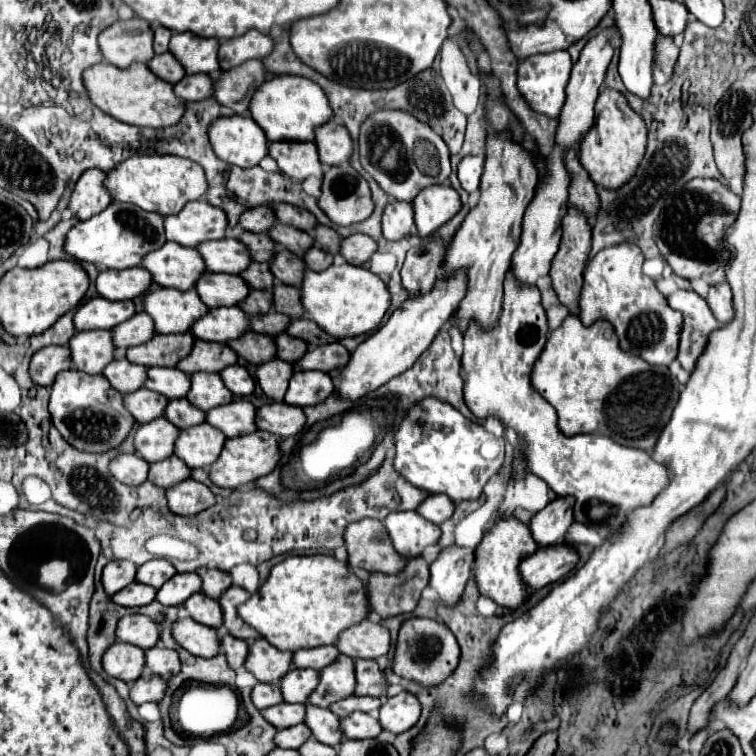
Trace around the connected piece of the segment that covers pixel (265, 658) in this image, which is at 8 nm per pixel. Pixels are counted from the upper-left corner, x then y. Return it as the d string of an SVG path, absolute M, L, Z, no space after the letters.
M256 639L250 643L248 657L244 661L244 667L260 681L260 683L276 683L286 671L292 669L290 663L290 651L278 651L266 639Z

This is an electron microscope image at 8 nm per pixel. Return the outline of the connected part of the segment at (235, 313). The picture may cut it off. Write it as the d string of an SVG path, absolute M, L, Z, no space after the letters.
M218 307L210 309L206 315L196 319L190 327L190 333L202 341L226 343L236 339L246 331L246 313L238 307Z

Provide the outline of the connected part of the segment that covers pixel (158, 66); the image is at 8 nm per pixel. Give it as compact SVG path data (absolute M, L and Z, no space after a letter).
M172 53L156 55L156 57L148 63L148 67L150 67L150 71L152 71L156 77L160 77L160 79L172 83L172 85L178 83L178 81L186 75L184 67L176 61L176 57L174 57Z

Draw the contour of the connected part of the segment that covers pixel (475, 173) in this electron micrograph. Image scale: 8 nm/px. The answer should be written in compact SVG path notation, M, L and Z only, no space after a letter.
M468 155L458 165L458 179L462 183L462 189L468 193L478 191L480 187L480 175L484 171L484 155Z

